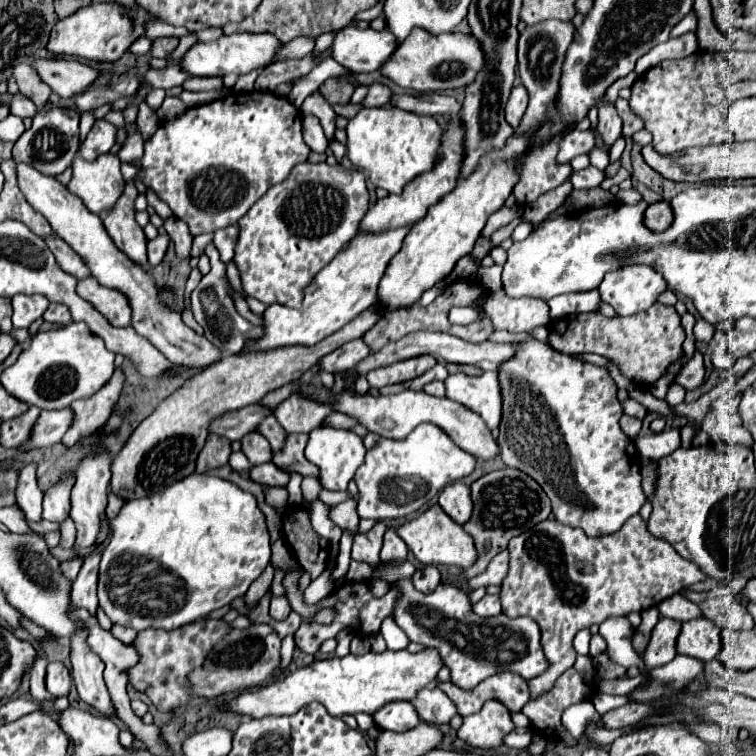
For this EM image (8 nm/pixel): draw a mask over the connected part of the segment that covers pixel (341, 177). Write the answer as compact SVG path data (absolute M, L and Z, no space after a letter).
M301 163L297 165L287 181L269 187L269 191L239 219L241 233L235 247L235 263L241 271L241 285L249 297L263 301L265 305L281 303L287 307L301 307L303 289L311 283L317 271L321 271L339 249L351 241L359 229L359 221L369 209L369 191L365 175L357 169L335 167L337 175L333 177L333 167L327 163Z

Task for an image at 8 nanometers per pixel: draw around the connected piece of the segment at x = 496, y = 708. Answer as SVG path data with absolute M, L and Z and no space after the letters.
M487 701L479 713L463 717L457 737L475 749L497 749L513 729L511 711L505 705L499 705L499 701Z

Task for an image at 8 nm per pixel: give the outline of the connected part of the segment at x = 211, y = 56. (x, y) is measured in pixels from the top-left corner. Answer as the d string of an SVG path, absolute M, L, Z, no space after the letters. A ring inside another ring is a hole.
M235 33L211 43L195 43L183 57L183 71L193 77L223 77L227 73L245 75L257 69L265 69L283 49L283 43L271 33Z

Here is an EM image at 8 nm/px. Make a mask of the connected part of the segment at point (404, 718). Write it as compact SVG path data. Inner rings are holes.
M395 701L391 705L385 705L373 715L373 719L375 725L385 731L407 731L421 721L409 701Z

